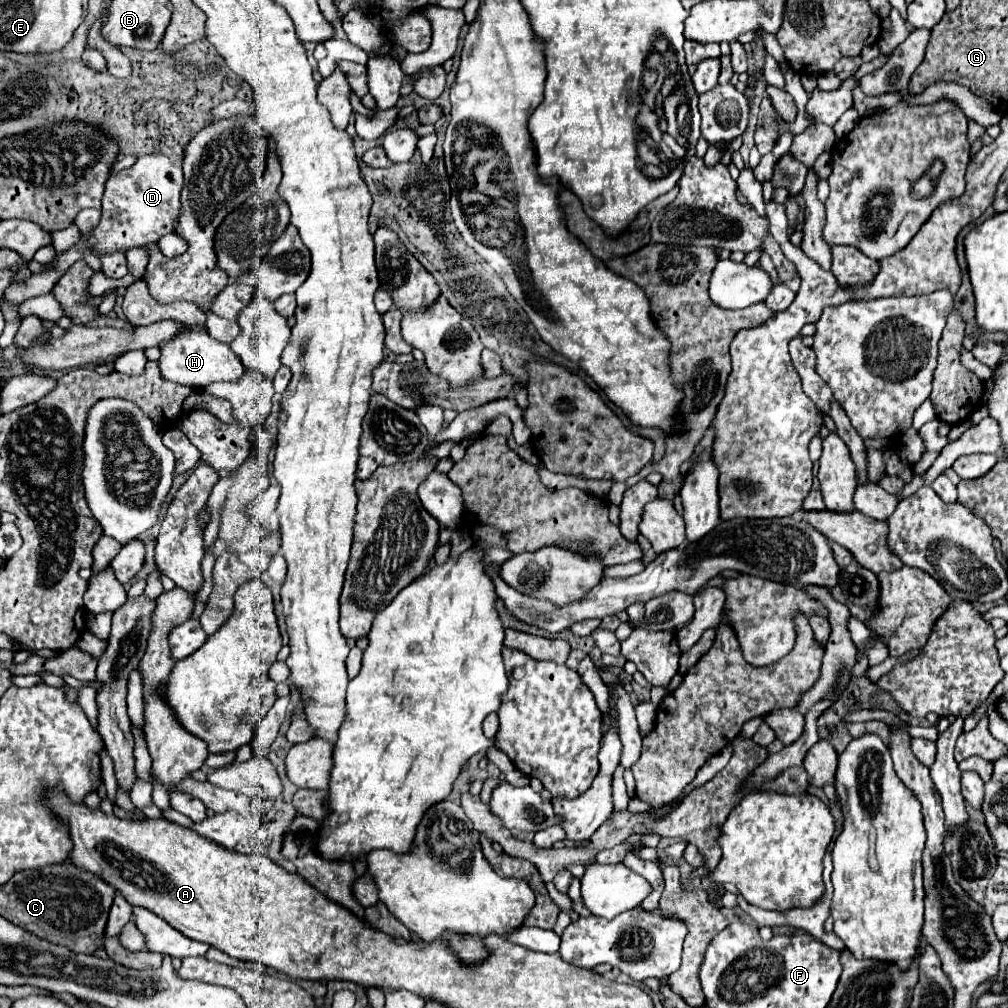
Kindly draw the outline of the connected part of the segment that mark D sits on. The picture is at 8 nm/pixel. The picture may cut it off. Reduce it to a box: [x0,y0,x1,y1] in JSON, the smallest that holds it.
[6,153,182,303]

